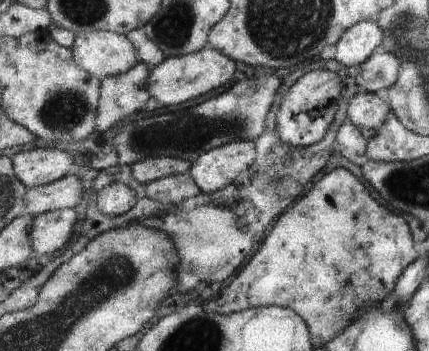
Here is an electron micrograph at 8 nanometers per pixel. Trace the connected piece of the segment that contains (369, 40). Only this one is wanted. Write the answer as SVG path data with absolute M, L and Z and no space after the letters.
M378 20L363 21L345 32L336 44L334 59L342 65L362 65L384 44L385 30Z

